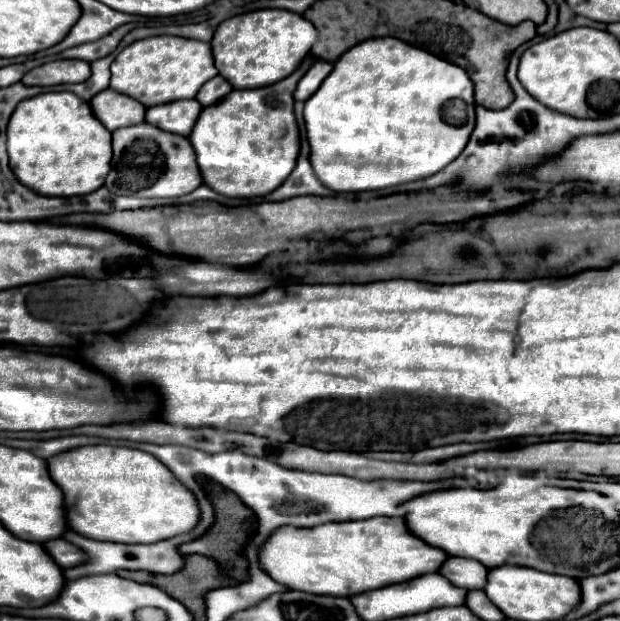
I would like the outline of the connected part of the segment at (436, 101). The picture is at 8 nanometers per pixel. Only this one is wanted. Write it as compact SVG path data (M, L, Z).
M371 38L335 62L329 78L305 102L303 114L317 178L335 192L377 190L431 176L463 152L475 128L473 82L461 66L435 58L399 38Z

